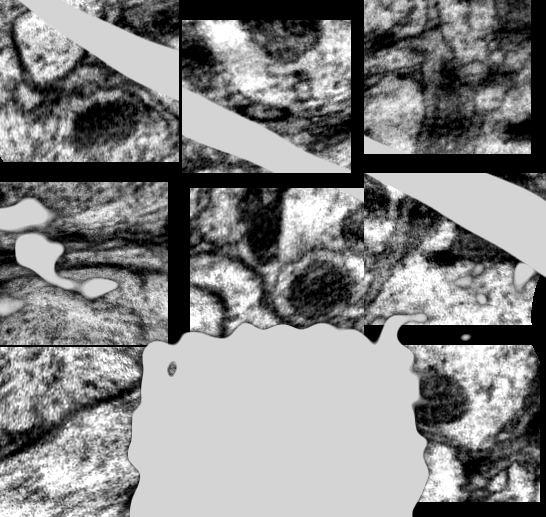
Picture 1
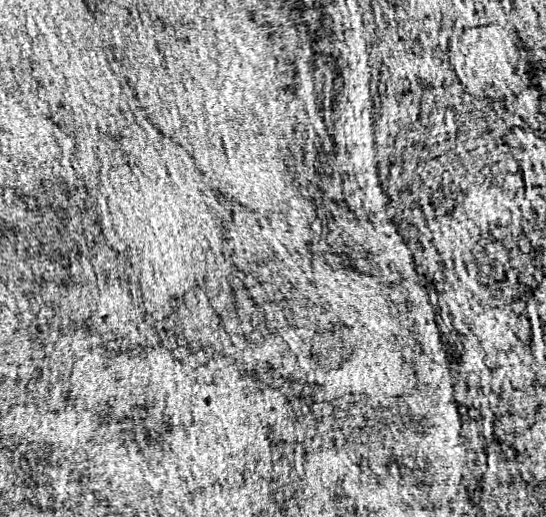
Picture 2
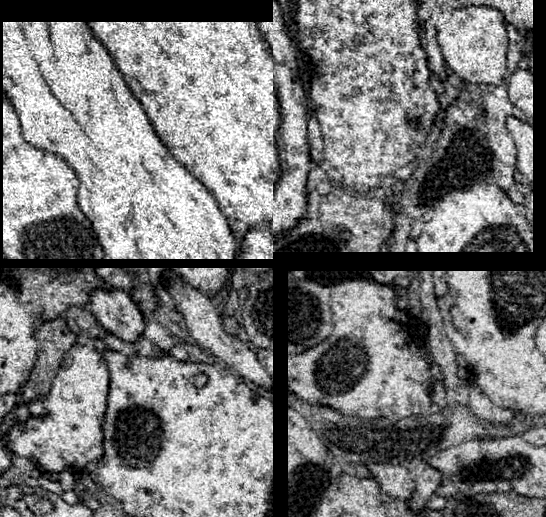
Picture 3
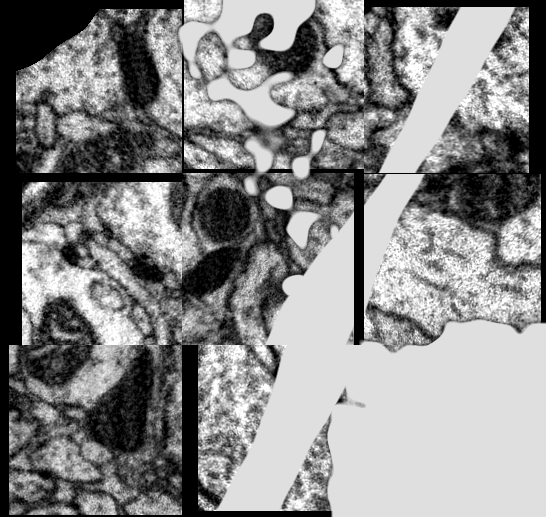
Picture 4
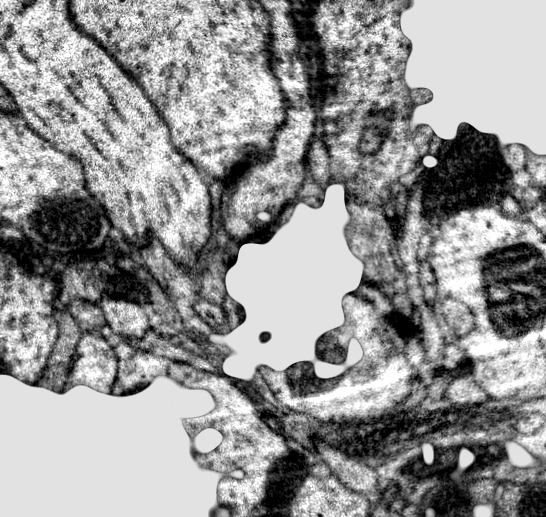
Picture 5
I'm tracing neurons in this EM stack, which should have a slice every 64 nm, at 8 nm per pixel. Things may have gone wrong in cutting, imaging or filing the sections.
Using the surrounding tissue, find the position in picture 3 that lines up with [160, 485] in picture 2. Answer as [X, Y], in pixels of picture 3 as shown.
[156, 498]

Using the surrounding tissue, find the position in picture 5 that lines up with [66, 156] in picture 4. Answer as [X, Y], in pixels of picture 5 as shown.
[391, 455]

